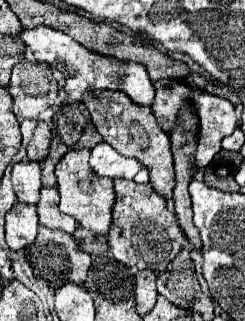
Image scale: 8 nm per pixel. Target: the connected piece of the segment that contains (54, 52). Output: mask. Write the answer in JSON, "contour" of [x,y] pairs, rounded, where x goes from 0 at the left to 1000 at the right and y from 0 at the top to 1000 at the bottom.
{"contour":[[[188,78],[98,90],[82,103],[82,121],[98,128],[106,146],[131,153],[147,190],[188,196],[204,215],[220,215],[220,221],[237,221],[253,234],[261,283],[302,315],[335,315],[335,296],[351,283],[376,283],[400,302],[424,277],[441,277],[441,283],[449,277],[457,283],[498,283],[555,327],[612,327],[620,308],[629,308],[620,252],[612,252],[596,215],[580,202],[563,202],[563,196],[498,196],[498,190],[473,190],[465,178],[416,178],[416,171],[351,153],[343,140],[310,134],[269,103],[229,97],[212,84],[188,84]]]}

